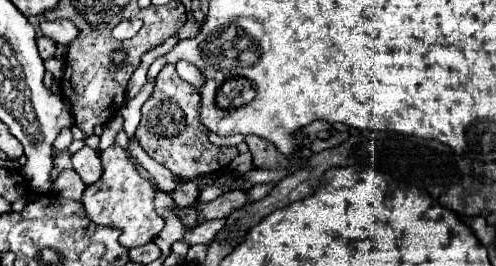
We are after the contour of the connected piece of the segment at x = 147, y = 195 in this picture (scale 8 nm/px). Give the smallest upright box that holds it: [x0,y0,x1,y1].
[82,144,166,250]

